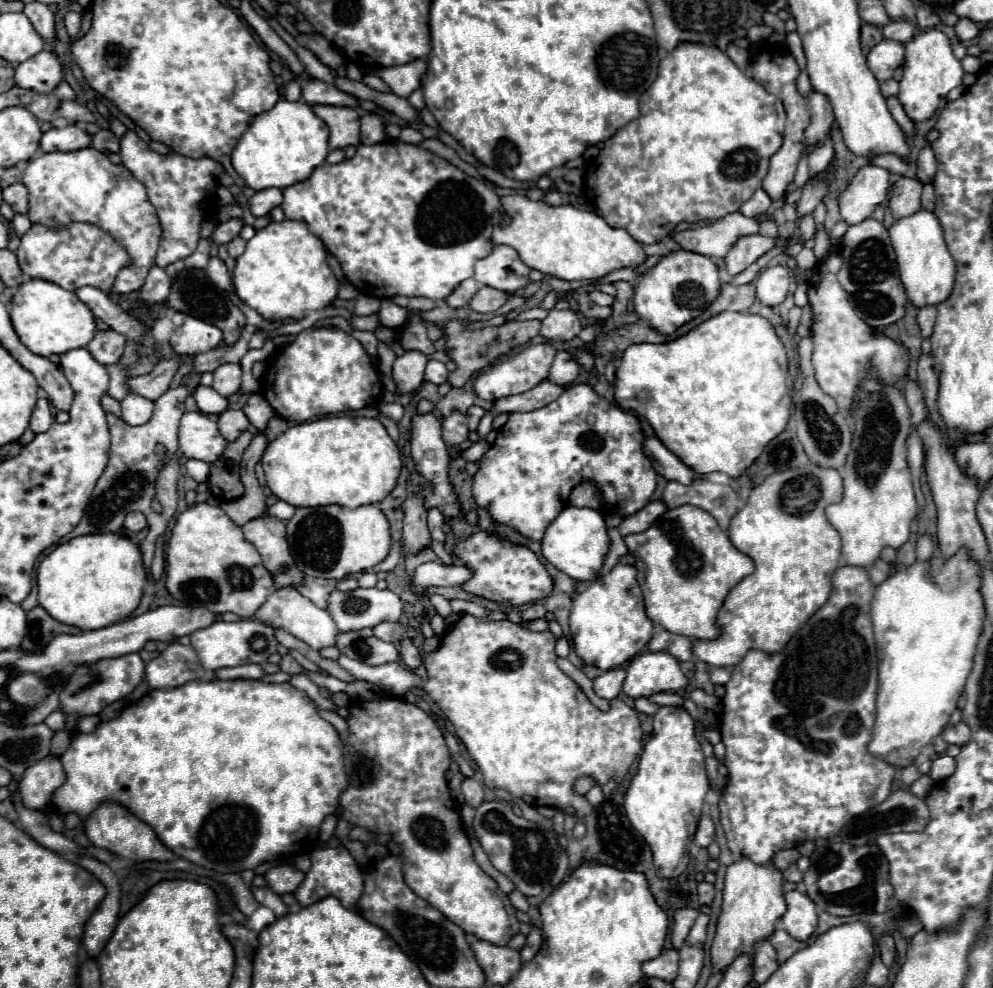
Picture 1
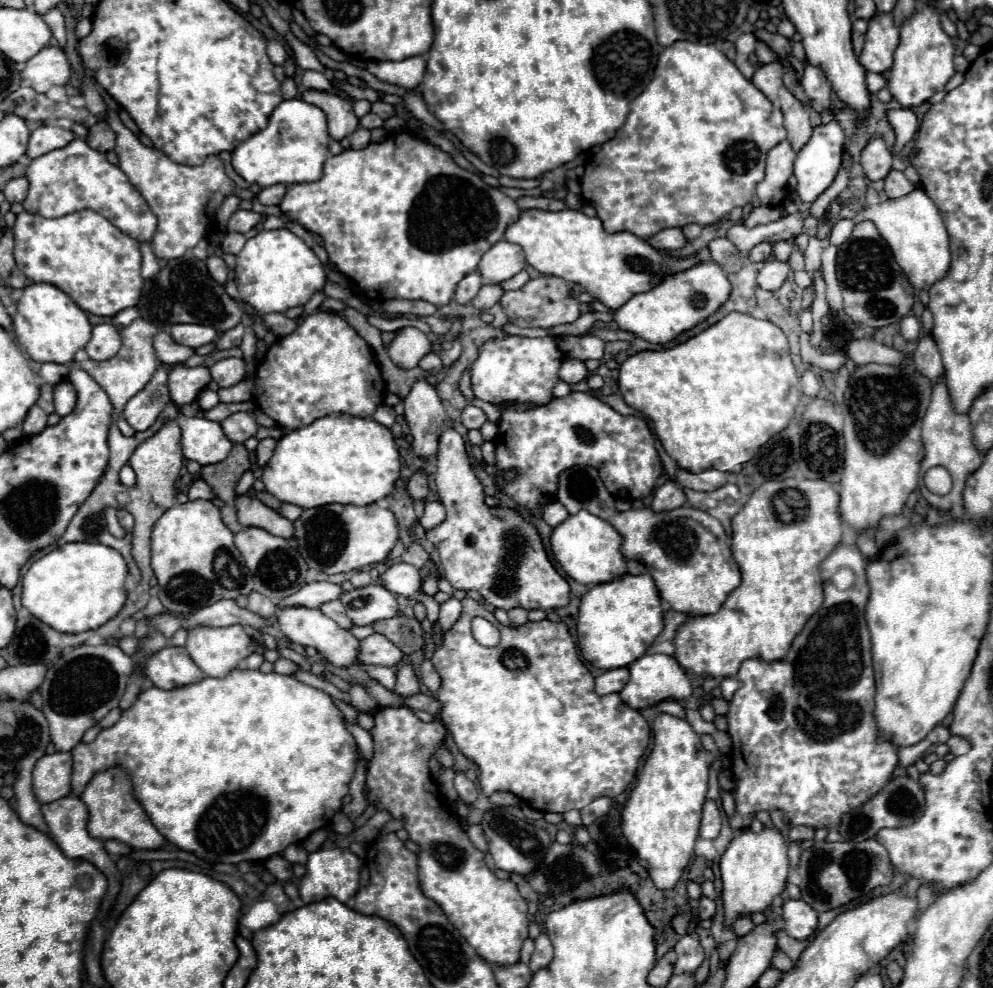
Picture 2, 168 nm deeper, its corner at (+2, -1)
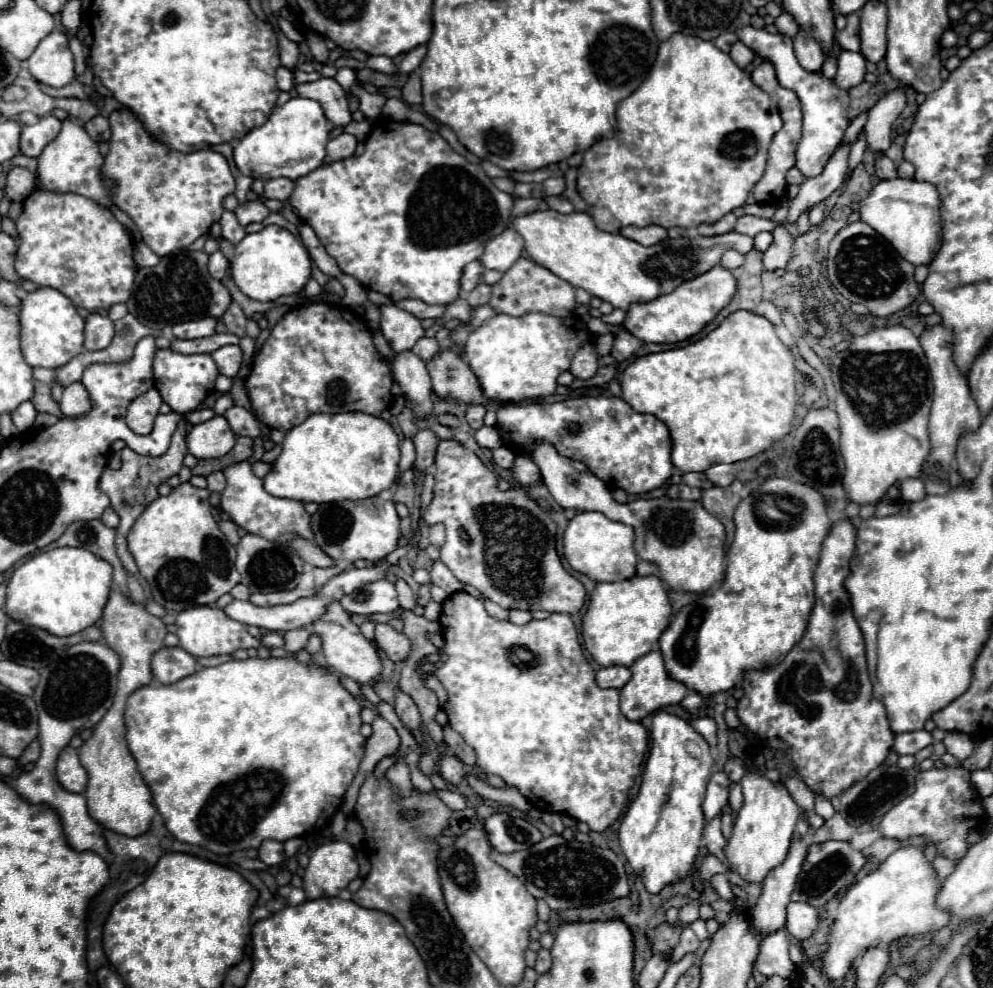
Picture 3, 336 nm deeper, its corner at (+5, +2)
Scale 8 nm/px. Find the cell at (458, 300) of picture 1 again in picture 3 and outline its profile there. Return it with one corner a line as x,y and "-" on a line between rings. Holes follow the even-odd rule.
471,261
465,269
463,269
463,277
461,277
461,289
463,291
473,291
475,285
481,281
481,273
485,271
485,267
479,261

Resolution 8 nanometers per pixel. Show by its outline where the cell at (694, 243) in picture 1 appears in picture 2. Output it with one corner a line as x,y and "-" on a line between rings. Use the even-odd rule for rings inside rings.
668,228
652,236
648,242
658,250
682,250
688,244
688,238
684,236
682,228

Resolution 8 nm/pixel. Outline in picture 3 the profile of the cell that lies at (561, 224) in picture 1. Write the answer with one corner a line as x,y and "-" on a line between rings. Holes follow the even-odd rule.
553,209
515,217
513,227
525,239
525,251
535,263
547,267
573,287
581,287
593,297
599,297
623,311
627,311
633,303
647,303
671,293
677,285
707,273
719,265
721,255
727,249
737,249
743,255
753,249
753,237
735,231
713,237
665,239
657,245
643,247
619,233
605,233
597,229
587,213
561,215

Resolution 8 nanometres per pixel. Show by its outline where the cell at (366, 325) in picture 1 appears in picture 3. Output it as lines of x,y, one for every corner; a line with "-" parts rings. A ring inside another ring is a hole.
403,299
397,305
409,313
413,313
417,319
439,319
445,313
445,307
441,307
441,305
429,305
429,303
415,301
415,299

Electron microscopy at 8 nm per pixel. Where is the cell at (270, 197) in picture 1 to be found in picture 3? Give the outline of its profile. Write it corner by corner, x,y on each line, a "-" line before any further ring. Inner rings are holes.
281,177
281,179
269,179
265,183
265,193
263,195
267,199
287,201
291,197
293,189
295,189
295,181
291,181
291,179
285,179
285,177

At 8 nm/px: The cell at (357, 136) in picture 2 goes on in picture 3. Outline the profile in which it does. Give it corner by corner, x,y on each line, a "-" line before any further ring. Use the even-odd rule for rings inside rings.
341,133
337,135
335,139
329,141
327,145
327,157
325,157
325,163
333,163
333,161
341,161
341,159
347,159
355,153
355,145
357,145
357,139
349,133

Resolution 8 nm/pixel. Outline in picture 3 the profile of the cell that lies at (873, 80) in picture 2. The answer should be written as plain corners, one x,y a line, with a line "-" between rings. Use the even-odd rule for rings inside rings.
841,49
837,53
837,85
851,89
865,77
865,57
861,53

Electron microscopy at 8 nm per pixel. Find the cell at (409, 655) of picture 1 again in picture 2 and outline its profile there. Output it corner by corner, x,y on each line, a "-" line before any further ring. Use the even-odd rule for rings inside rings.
402,664
398,668
398,680
396,680
394,692
400,696
410,696
410,694
420,692
420,684
418,684
418,678
416,678
412,664

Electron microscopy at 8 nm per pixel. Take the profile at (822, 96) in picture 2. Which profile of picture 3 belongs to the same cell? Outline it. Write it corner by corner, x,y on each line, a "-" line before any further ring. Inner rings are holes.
799,29
799,33
793,37
793,45
795,45
795,55
803,69
821,71
825,53
823,53
821,45
805,29

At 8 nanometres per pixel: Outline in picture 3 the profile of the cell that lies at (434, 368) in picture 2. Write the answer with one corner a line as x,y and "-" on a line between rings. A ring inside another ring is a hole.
421,337
413,349
411,349
415,355
419,355
421,359
429,361
431,357
435,357
439,353
439,345
437,345
437,339
435,337

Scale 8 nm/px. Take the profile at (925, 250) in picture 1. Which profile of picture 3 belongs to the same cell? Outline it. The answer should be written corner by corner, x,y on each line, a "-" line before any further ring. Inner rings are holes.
901,177
879,181
859,203
861,219
869,223
877,233
881,233
899,251
899,255
913,265
929,265
941,247
939,207
941,199
933,183

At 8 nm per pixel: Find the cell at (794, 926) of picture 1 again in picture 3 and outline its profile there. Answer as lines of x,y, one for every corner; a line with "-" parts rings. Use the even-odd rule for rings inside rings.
789,903
787,905
787,931
797,941
809,939
819,927
819,913
811,905
805,903

